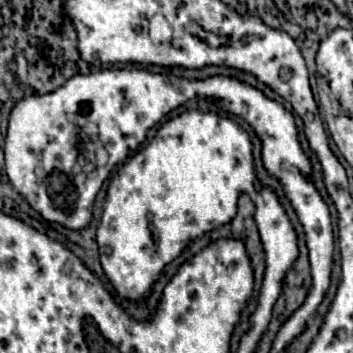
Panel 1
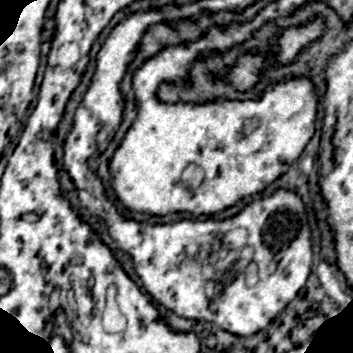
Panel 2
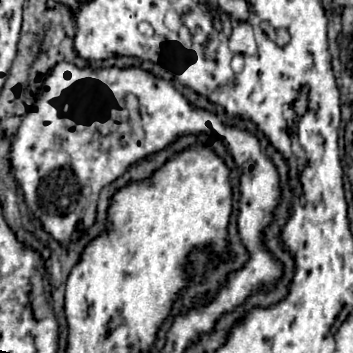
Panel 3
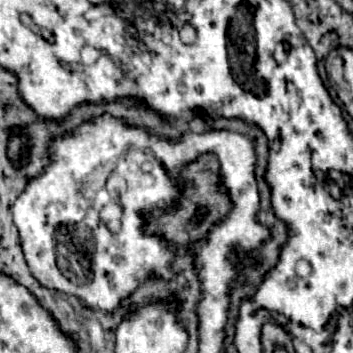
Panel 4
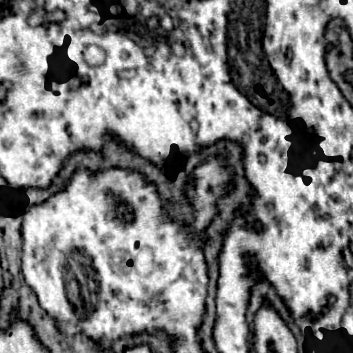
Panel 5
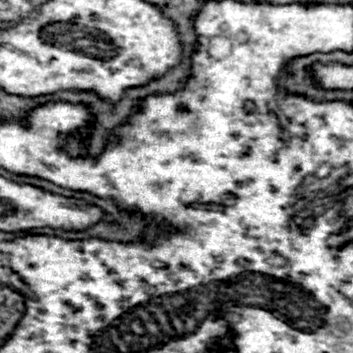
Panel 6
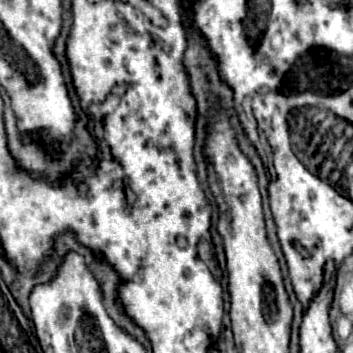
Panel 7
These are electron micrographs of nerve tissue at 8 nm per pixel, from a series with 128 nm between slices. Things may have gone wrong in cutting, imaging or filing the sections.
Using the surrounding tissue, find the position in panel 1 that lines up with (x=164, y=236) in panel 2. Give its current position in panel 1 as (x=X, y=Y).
(x=144, y=125)

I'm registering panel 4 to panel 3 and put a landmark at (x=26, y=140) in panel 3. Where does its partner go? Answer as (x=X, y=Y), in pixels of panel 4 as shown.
(x=23, y=194)

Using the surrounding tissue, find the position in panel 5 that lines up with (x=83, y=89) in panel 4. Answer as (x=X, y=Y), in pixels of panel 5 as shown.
(x=83, y=89)

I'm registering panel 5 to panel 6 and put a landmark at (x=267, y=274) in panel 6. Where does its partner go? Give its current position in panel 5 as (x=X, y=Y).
(x=232, y=56)

